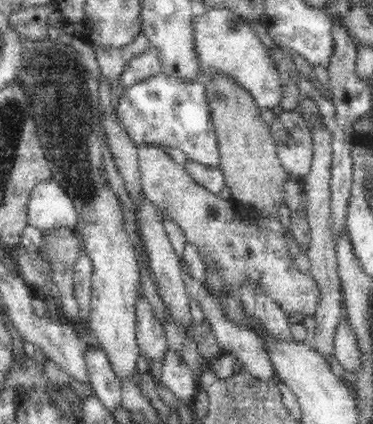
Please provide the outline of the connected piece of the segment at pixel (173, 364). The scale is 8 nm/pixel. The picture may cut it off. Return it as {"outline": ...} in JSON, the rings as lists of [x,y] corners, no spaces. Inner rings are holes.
{"outline":[[[167,347],[158,372],[161,383],[185,403],[192,405],[198,384],[192,377],[192,370],[182,356],[172,347]]]}

